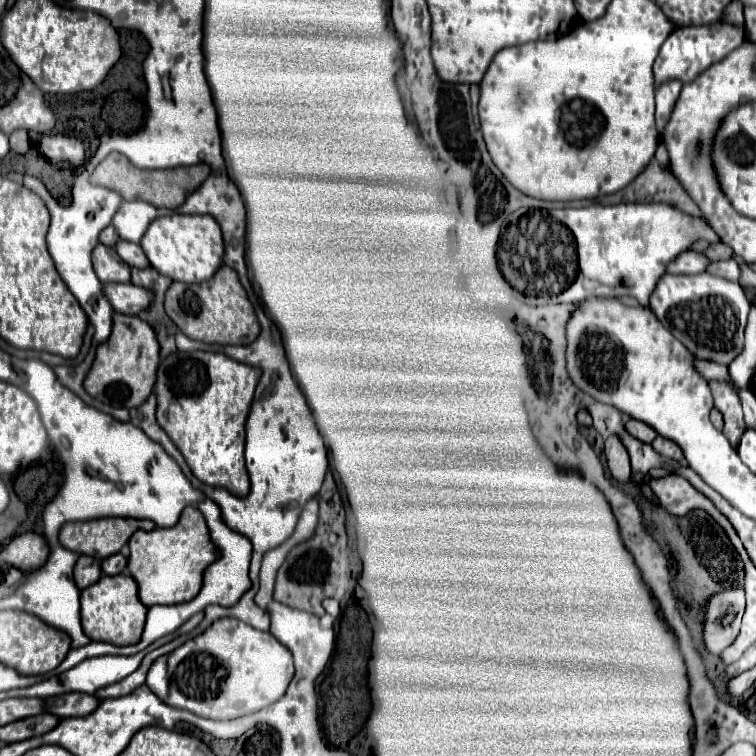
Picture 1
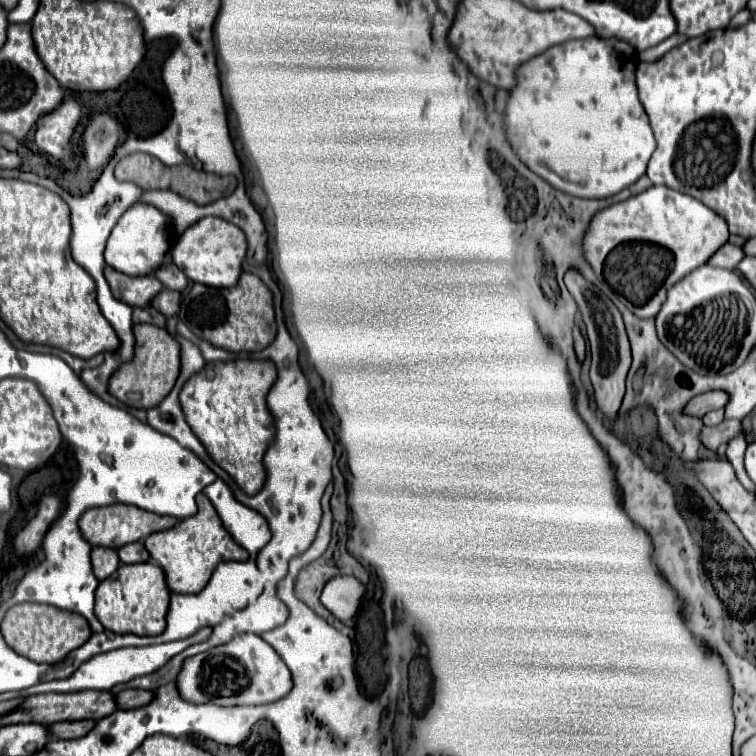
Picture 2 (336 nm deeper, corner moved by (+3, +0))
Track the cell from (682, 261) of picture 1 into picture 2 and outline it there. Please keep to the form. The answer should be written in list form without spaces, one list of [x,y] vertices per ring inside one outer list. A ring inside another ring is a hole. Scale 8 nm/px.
[[[727,242],[727,244],[723,244],[723,246],[713,254],[713,258],[709,260],[709,264],[711,264],[711,266],[719,266],[719,268],[733,268],[733,270],[735,270],[737,264],[739,264],[743,258],[745,258],[745,252],[741,250],[741,246]]]

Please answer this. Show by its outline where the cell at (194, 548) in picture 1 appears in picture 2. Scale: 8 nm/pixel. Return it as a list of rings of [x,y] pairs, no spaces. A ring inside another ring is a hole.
[[[197,494],[197,506],[199,506],[199,512],[195,516],[181,520],[171,530],[155,532],[145,540],[145,546],[151,554],[151,558],[157,560],[161,564],[161,568],[165,570],[171,592],[181,592],[181,594],[201,592],[201,588],[207,586],[215,566],[221,562],[217,544],[227,536],[227,530],[221,522],[217,510],[213,508],[211,500],[205,494]]]

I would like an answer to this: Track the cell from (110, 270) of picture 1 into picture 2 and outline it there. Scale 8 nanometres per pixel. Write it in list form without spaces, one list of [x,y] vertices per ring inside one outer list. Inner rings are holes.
[[[105,268],[105,278],[113,290],[113,296],[127,306],[137,306],[137,308],[149,308],[151,298],[155,298],[161,290],[163,284],[151,274],[151,276],[141,276],[141,278],[129,278],[127,274],[121,274],[113,268]]]

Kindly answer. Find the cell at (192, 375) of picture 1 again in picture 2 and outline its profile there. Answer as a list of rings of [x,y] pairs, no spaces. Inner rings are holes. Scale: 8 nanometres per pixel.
[[[231,360],[207,362],[205,368],[191,376],[181,390],[185,418],[211,458],[233,476],[249,496],[263,488],[265,466],[263,454],[275,438],[275,420],[267,408],[267,394],[275,384],[277,368],[269,360]]]

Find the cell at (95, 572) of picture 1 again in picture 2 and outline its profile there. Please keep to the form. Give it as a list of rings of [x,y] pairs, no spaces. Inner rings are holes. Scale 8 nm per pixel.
[[[95,546],[91,552],[91,560],[93,560],[93,572],[99,580],[105,580],[107,576],[111,576],[121,564],[117,550],[105,548],[105,546]]]

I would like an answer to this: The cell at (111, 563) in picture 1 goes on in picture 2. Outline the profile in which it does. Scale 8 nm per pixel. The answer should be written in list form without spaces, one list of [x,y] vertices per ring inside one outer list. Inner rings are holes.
[[[141,540],[119,548],[119,558],[121,558],[123,564],[137,564],[137,562],[151,560],[151,556],[149,556],[149,552],[147,552],[147,548],[145,548],[145,544]]]

